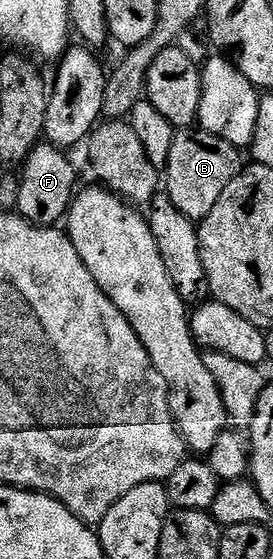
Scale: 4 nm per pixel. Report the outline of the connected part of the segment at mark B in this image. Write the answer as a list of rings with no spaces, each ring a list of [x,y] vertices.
[[[189,127],[177,132],[174,147],[170,147],[170,159],[166,170],[166,195],[190,220],[197,223],[206,219],[214,211],[222,191],[230,187],[236,174],[242,168],[241,150],[235,145],[226,143],[226,139],[206,133],[199,127]]]

